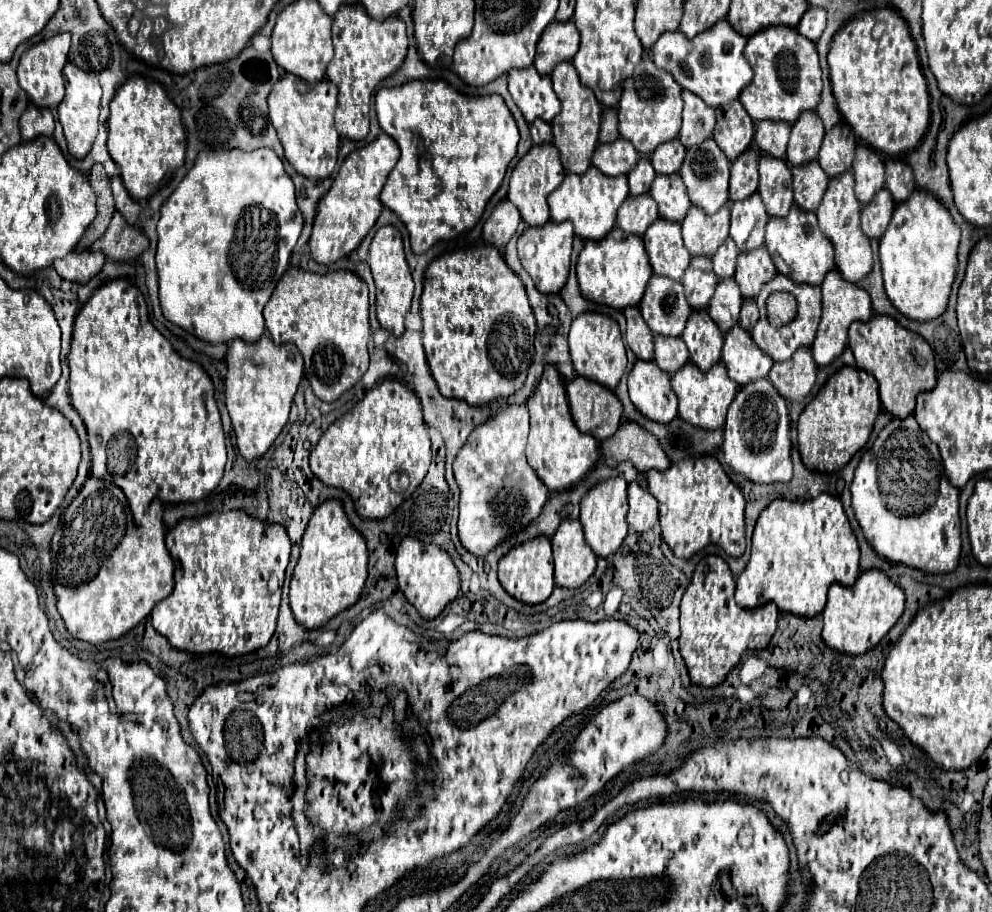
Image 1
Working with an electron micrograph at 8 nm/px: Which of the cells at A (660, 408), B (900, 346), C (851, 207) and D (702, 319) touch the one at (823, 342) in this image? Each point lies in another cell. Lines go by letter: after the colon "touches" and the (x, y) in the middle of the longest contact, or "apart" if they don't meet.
A: apart
B: touches (855, 321)
C: touches (844, 278)
D: apart

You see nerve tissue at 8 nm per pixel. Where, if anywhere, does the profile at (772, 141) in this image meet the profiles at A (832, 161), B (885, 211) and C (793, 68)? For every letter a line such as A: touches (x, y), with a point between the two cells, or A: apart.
A: apart
B: apart
C: touches (775, 120)

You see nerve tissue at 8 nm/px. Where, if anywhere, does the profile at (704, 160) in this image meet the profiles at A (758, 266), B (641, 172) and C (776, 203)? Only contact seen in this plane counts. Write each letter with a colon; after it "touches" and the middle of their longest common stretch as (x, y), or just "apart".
A: apart
B: apart
C: apart

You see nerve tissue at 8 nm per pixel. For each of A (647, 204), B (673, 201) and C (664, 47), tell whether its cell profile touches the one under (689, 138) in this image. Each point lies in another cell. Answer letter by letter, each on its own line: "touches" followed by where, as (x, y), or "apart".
A: apart
B: apart
C: touches (699, 97)

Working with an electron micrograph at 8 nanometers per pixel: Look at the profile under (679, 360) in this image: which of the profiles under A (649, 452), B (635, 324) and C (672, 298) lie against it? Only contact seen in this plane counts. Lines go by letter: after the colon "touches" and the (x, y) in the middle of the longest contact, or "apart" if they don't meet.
A: apart
B: touches (653, 346)
C: touches (667, 335)

